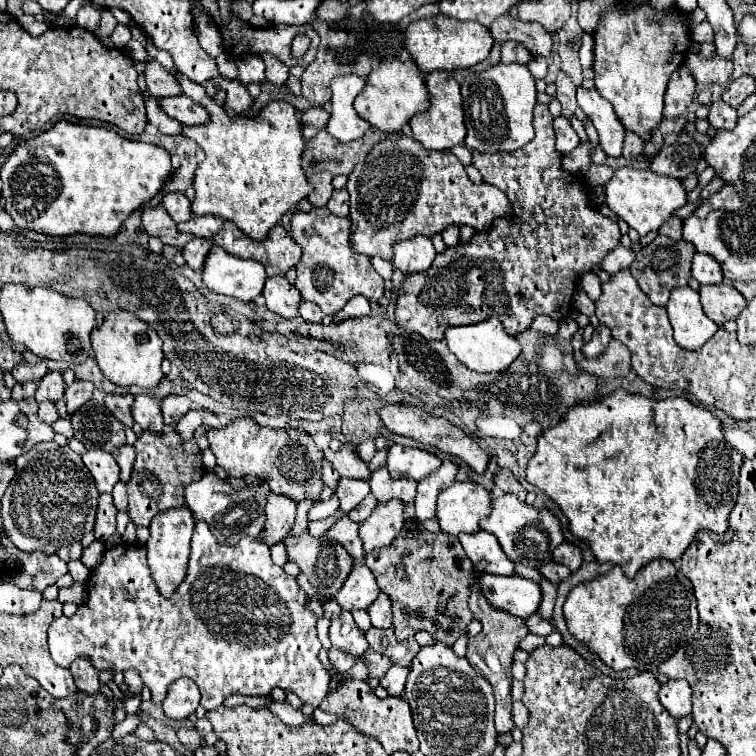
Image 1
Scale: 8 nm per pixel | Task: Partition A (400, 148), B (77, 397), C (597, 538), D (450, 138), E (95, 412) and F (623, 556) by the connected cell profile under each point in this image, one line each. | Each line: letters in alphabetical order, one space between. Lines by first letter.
A
B
C F
D
E

